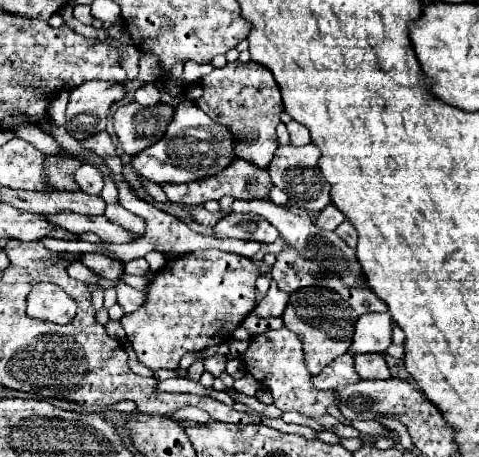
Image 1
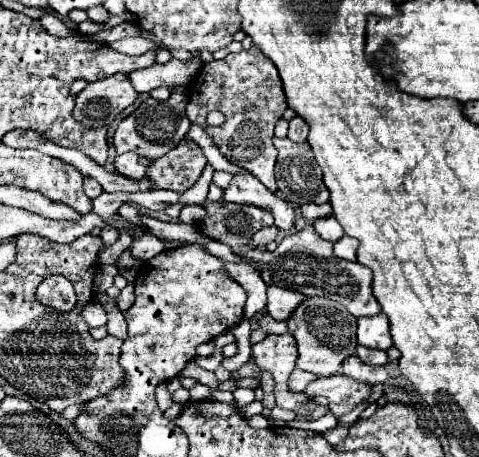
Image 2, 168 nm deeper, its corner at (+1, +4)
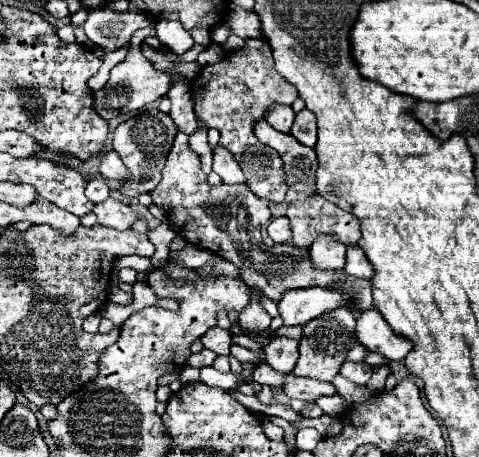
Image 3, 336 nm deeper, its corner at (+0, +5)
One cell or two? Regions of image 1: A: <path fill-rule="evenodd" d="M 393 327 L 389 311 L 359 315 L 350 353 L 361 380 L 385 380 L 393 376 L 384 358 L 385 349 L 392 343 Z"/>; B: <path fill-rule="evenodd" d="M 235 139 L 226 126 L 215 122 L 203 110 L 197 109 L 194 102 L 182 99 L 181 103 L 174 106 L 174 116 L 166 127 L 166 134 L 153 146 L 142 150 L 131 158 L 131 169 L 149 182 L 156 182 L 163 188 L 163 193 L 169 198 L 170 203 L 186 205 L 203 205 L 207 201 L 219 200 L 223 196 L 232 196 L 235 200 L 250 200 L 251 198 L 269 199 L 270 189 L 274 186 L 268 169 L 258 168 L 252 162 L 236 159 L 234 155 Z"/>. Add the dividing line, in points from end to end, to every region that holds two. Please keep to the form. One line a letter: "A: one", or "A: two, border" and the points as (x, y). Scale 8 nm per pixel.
A: two, border (353, 354), (359, 352), (381, 352), (383, 354)
B: two, border (236, 159), (211, 176), (200, 177), (193, 181), (181, 183), (165, 181), (159, 184)

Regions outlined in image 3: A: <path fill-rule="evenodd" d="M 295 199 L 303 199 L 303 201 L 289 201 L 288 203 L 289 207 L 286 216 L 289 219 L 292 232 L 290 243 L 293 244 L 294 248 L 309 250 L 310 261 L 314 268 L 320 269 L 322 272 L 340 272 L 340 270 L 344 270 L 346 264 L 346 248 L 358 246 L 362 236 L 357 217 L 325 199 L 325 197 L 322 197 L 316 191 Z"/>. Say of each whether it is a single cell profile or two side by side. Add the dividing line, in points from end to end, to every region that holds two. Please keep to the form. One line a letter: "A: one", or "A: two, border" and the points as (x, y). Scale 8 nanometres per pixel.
A: two, border (346, 247), (328, 235), (320, 235), (310, 245), (309, 249)

